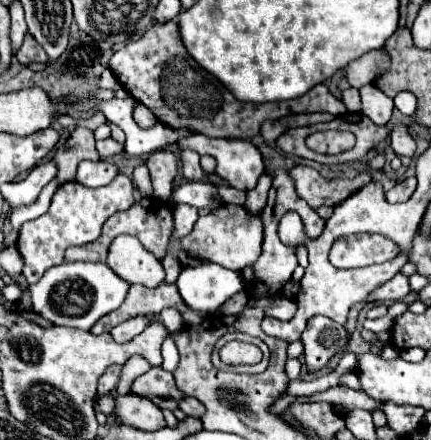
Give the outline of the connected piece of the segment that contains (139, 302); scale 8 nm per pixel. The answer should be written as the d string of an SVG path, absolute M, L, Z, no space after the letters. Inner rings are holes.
M161 283L157 289L147 289L143 285L131 285L127 291L127 299L115 313L107 313L107 317L99 319L99 325L91 327L93 335L101 335L103 331L111 331L115 321L127 321L135 315L159 315L161 309L173 307L180 311L184 321L188 325L199 325L203 315L199 311L193 311L183 303L179 291L175 285Z

